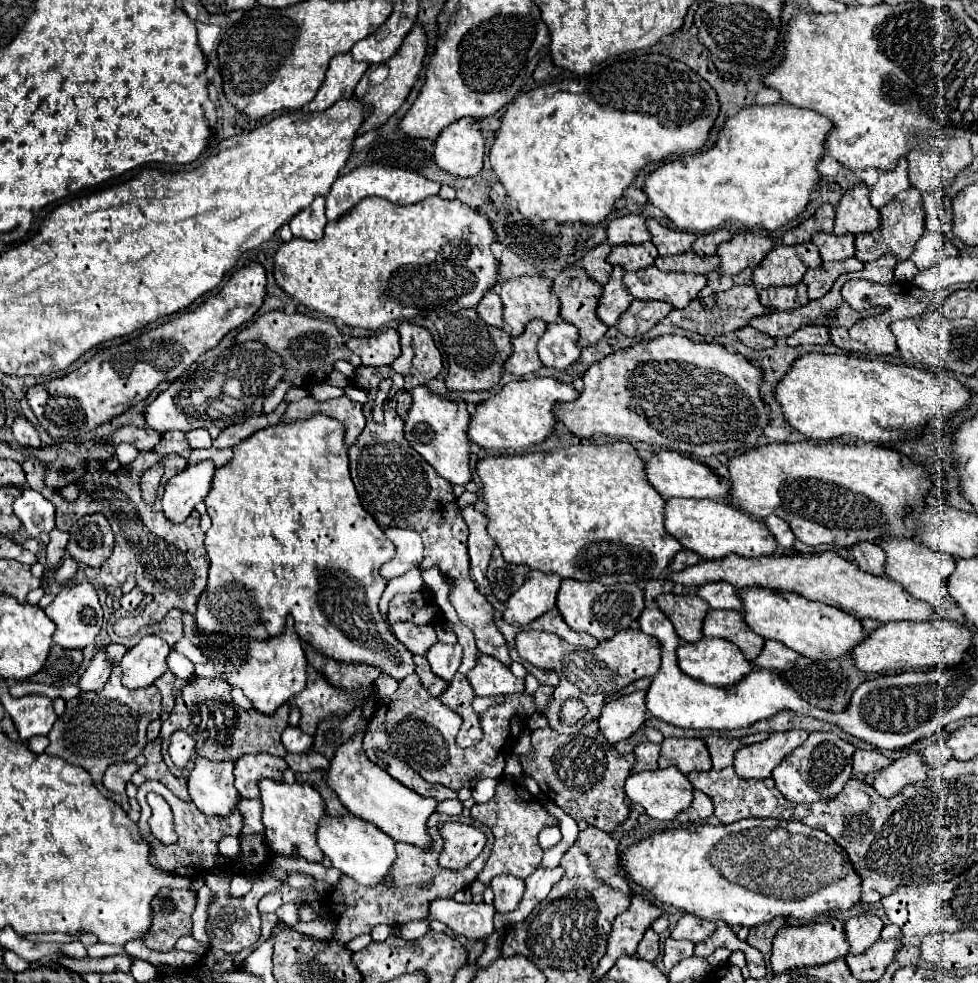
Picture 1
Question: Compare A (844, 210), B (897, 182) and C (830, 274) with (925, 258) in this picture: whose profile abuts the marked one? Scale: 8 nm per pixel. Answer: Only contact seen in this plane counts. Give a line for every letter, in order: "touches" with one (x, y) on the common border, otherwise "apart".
A: apart
B: apart
C: apart

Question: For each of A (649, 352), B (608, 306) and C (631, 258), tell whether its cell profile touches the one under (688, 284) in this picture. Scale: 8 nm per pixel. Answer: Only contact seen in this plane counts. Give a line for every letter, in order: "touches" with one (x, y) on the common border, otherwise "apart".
A: apart
B: touches (625, 287)
C: touches (639, 269)

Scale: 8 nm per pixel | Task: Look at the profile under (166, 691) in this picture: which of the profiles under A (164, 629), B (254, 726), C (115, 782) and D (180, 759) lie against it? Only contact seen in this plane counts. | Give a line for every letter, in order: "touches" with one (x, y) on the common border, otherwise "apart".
A: apart
B: touches (173, 706)
C: apart
D: apart

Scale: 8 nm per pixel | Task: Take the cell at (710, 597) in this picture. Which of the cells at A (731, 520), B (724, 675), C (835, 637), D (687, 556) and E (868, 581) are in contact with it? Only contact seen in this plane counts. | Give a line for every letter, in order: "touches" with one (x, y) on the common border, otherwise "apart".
A: apart
B: apart
C: touches (741, 600)
D: apart
E: touches (719, 581)

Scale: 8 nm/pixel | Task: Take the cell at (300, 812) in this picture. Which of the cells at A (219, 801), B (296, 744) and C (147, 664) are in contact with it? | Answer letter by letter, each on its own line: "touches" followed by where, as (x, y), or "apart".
A: apart
B: apart
C: apart

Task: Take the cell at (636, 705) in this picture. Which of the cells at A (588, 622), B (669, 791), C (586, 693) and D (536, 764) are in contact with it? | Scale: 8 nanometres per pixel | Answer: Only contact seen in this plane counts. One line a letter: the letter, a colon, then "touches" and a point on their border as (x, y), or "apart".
A: apart
B: apart
C: touches (601, 710)
D: touches (602, 734)

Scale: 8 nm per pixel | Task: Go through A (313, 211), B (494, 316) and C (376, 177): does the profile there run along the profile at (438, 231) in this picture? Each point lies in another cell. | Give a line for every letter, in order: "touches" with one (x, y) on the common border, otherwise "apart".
A: touches (313, 240)
B: touches (481, 297)
C: touches (386, 199)

